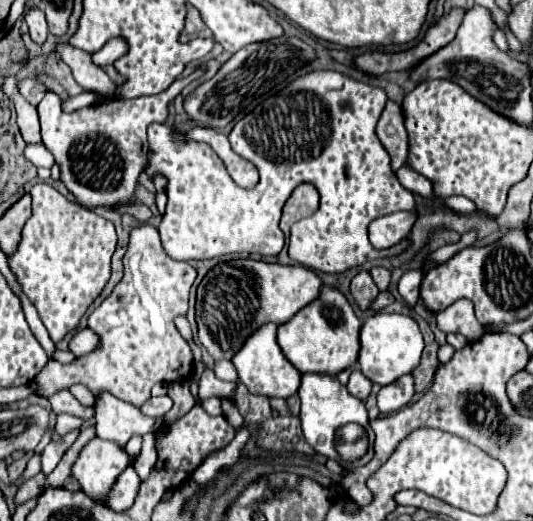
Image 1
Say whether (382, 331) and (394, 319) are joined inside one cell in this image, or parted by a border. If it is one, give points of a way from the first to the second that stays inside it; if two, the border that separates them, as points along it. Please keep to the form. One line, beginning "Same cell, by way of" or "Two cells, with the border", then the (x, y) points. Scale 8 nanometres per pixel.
Same cell, by way of (388, 325)

